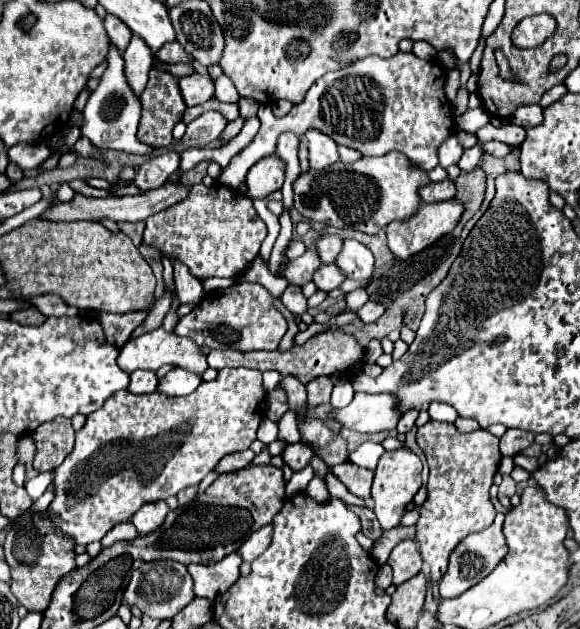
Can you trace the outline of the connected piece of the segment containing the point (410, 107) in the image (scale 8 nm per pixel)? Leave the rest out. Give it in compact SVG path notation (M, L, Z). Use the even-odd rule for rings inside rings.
M396 53L390 59L370 55L340 71L326 73L310 87L304 101L294 105L286 117L274 117L270 105L260 105L256 113L260 129L256 137L248 147L232 157L230 165L220 175L220 183L238 189L248 169L276 151L276 139L282 131L292 131L302 137L308 129L320 129L338 145L352 147L362 155L380 157L390 151L400 151L410 159L410 165L430 171L438 165L438 147L454 129L452 107L444 97L442 85L444 69L436 63L418 59L414 53Z

